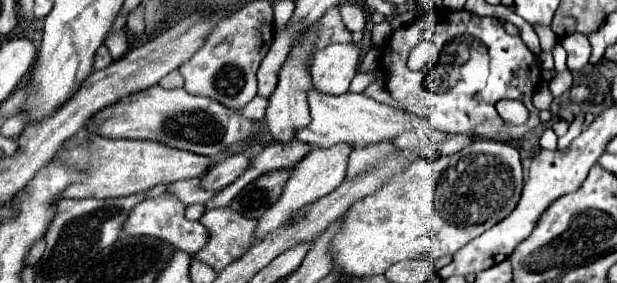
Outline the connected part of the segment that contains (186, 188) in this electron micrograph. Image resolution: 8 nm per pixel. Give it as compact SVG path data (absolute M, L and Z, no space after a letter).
M189 178L189 180L179 180L167 186L169 192L173 192L183 204L203 204L207 206L217 192L201 188L201 178Z

